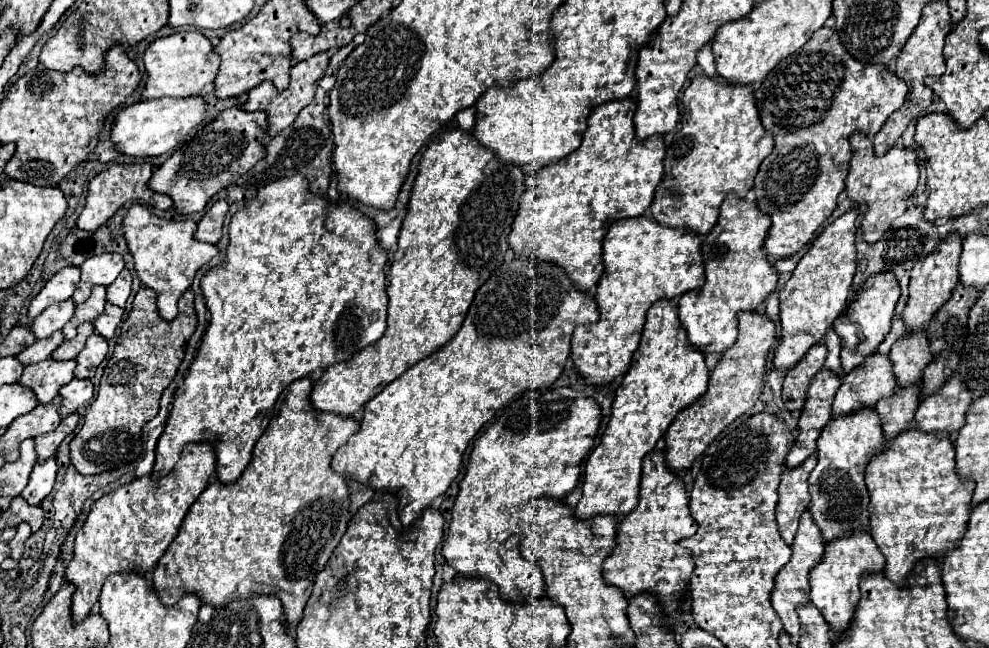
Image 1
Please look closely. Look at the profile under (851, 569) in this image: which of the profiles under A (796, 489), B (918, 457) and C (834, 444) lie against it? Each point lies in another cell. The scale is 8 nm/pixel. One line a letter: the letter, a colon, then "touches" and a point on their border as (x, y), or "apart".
A: apart
B: touches (878, 548)
C: touches (845, 533)

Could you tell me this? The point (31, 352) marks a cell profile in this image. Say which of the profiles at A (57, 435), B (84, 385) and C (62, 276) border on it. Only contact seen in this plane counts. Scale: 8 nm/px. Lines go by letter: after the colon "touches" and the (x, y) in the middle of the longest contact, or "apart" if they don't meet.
A: apart
B: apart
C: apart

